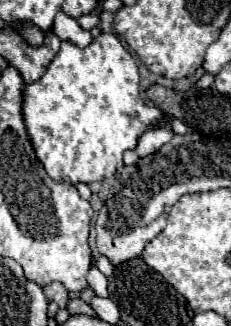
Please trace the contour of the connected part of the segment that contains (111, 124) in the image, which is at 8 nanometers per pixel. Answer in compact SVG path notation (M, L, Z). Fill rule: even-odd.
M102 33L84 49L74 47L68 41L62 43L58 55L52 59L46 73L36 83L24 87L24 107L22 107L24 123L32 139L36 157L42 161L46 173L52 179L60 179L72 185L76 185L78 181L92 183L112 177L124 167L122 153L126 149L134 149L138 137L146 131L146 127L162 119L160 109L144 105L138 81L140 81L138 65L118 35Z

